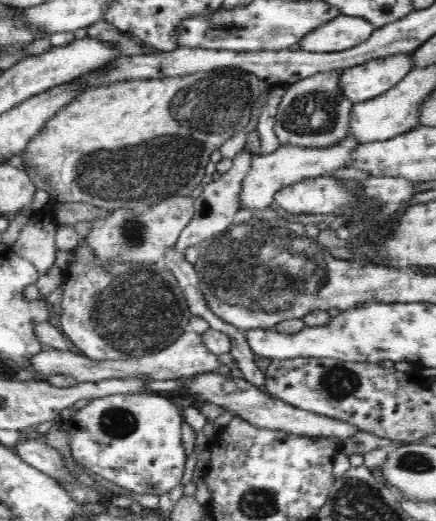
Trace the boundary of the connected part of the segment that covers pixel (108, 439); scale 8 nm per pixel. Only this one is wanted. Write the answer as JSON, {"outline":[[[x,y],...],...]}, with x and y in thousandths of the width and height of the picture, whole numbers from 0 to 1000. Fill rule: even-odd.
{"outline":[[[360,752],[252,756],[234,764],[204,766],[204,774],[179,787],[161,812],[158,856],[174,887],[183,887],[234,917],[303,946],[367,952],[399,940],[422,917],[429,877],[415,839],[420,810],[422,802],[408,779]]]}

